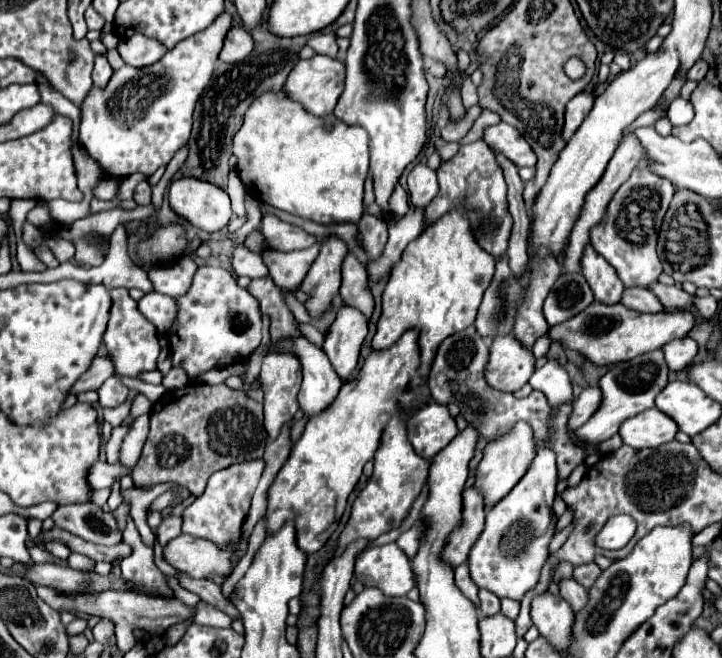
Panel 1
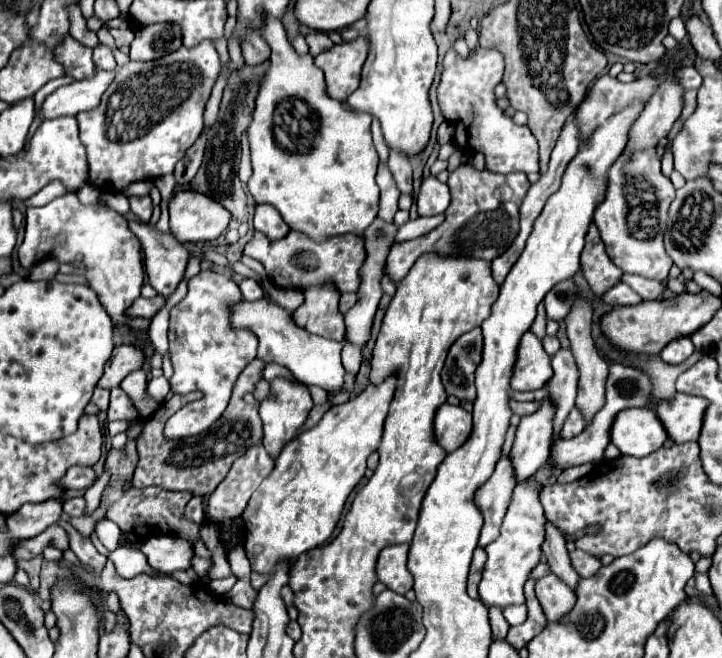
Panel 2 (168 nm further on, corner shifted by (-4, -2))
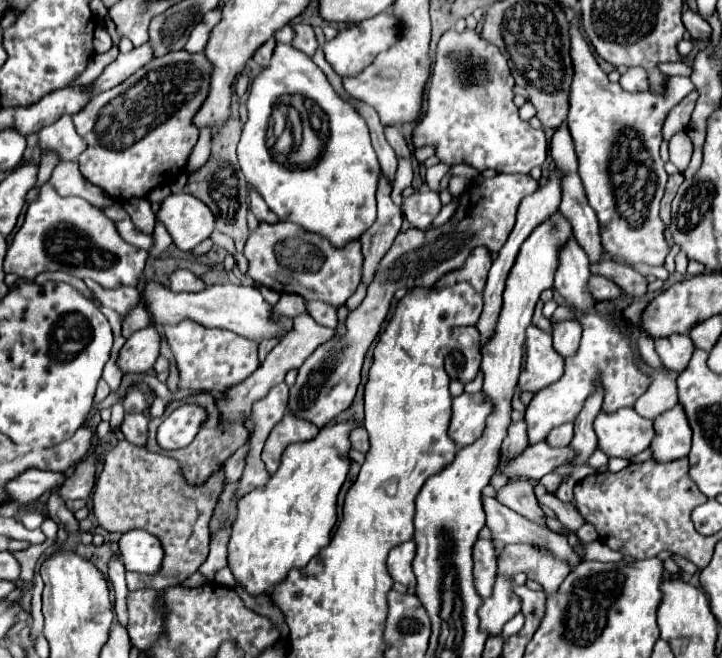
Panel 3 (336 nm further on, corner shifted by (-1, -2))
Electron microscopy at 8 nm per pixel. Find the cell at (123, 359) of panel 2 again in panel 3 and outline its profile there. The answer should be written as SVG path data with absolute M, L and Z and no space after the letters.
M155 327L133 333L119 351L117 367L123 373L147 373L159 355L161 337Z

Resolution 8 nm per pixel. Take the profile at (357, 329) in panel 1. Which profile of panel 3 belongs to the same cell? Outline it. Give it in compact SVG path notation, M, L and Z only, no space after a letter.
M381 175L381 183L377 189L377 219L359 237L361 251L365 257L363 275L361 275L361 283L365 287L371 285L381 259L385 257L385 253L389 251L389 247L393 245L393 241L401 229L401 209L393 205L389 193L391 193L391 187L387 187L387 183L383 183L383 175Z

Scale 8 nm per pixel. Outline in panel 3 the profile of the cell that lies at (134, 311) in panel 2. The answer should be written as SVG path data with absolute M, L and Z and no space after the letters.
M85 279L85 283L95 293L95 297L103 303L103 307L117 311L121 317L125 317L139 303L139 291L135 287L119 287L115 291L107 291L107 289L101 289L91 279Z

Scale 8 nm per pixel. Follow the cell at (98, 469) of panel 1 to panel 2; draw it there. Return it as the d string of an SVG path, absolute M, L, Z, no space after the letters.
M70 467L70 471L62 477L62 487L66 489L88 489L96 481L96 473L92 467Z

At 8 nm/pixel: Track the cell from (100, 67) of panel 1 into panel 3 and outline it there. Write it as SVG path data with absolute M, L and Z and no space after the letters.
M99 23L97 29L95 29L93 47L95 47L95 53L107 53L107 51L113 47L113 39L111 39L111 35L103 29L103 23Z

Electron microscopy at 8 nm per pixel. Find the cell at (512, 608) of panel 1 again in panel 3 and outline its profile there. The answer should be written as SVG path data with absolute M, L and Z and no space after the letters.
M517 613L513 619L509 619L509 623L505 623L505 627L503 627L503 635L505 635L505 637L515 635L521 627L523 627L523 613Z

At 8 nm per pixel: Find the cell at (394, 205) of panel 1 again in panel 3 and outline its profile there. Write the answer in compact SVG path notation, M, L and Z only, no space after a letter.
M385 127L385 137L387 137L389 145L393 147L393 151L395 151L395 155L399 159L411 159L411 151L409 151L409 147L407 147L407 143L405 143L405 139L403 139L399 129Z

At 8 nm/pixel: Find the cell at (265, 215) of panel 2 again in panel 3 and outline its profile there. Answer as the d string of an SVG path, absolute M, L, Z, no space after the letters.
M251 189L251 195L249 195L249 207L251 207L253 215L257 217L257 221L271 223L271 225L279 223L277 215L267 207L267 203L265 203L265 201L259 197L259 193L257 193L257 191L253 191L253 189Z

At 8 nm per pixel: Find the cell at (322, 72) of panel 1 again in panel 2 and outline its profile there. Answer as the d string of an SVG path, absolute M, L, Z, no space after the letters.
M360 35L354 41L334 45L332 49L316 57L316 65L326 75L330 97L338 101L346 101L346 97L356 91L360 83L362 63L366 61L368 55L368 47L370 47L368 39Z

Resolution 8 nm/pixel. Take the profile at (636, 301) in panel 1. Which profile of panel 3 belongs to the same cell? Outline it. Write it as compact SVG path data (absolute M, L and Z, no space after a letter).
M593 275L591 277L591 295L595 295L597 301L615 301L623 295L621 287L611 283L607 277Z

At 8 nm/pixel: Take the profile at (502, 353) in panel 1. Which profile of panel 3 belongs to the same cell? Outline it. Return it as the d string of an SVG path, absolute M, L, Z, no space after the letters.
M527 327L525 361L519 377L521 391L537 393L563 375L563 357L551 347L551 335L537 327Z

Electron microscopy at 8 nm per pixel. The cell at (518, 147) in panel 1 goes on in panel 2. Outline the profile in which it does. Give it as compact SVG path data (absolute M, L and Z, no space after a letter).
M478 47L466 57L460 57L454 49L448 49L442 61L442 79L436 89L444 121L452 123L454 131L456 131L456 123L460 123L466 129L468 145L474 151L484 153L490 171L496 173L540 171L538 141L528 131L528 127L516 125L512 117L508 117L504 109L496 105L494 89L496 85L502 83L502 77L504 77L504 59L502 53L498 53L496 49Z

